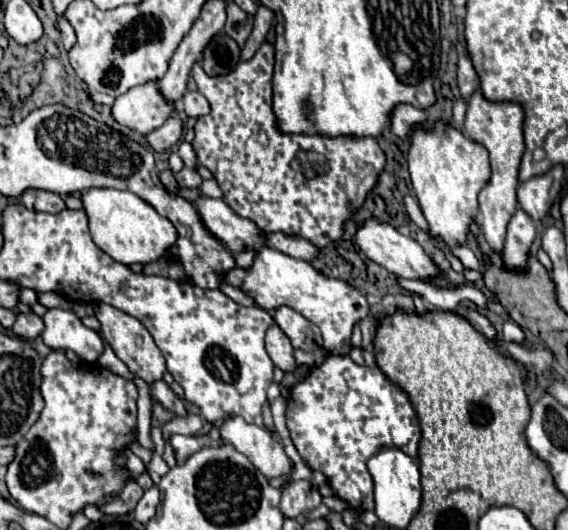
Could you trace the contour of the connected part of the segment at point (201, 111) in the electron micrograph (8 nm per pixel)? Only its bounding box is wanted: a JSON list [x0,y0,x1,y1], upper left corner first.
[182,91,210,117]

